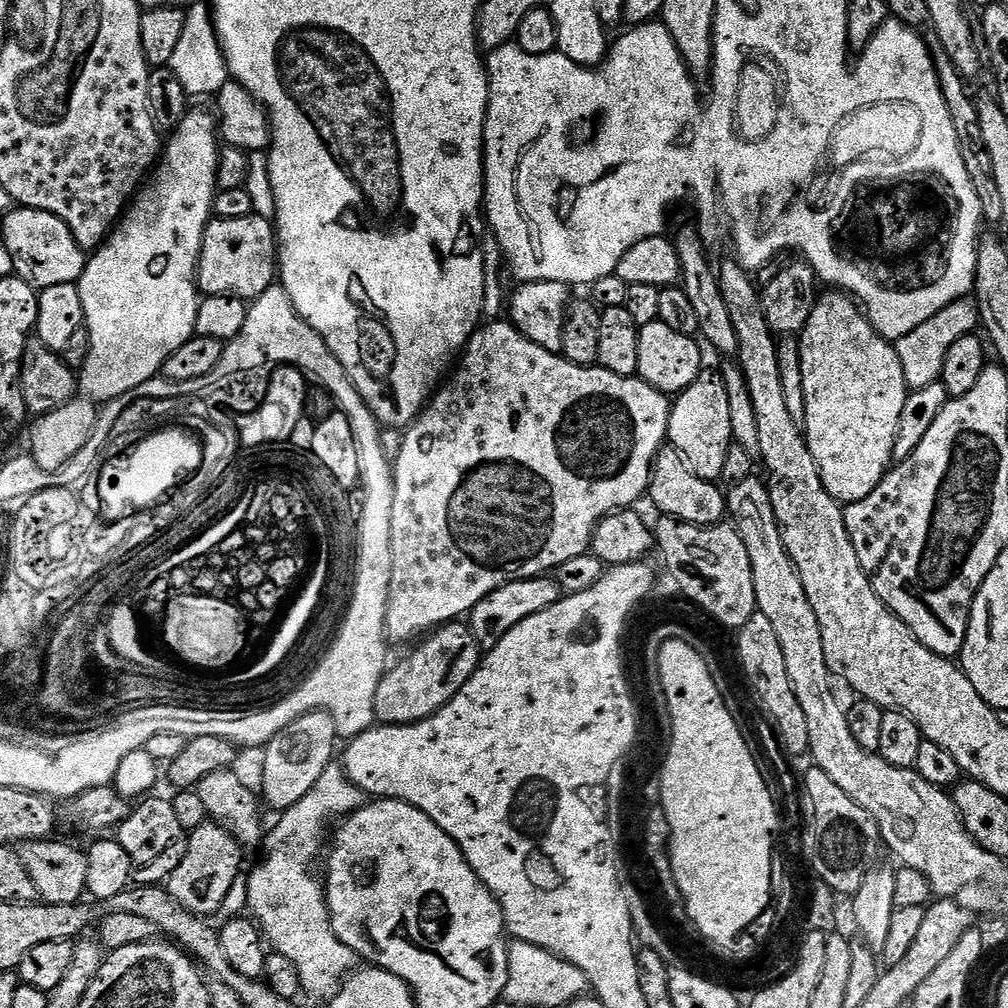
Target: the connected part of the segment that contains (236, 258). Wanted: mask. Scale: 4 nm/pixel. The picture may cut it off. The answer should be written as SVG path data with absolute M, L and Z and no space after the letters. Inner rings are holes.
M250 215L246 218L226 218L225 220L213 218L208 221L208 229L204 231L202 238L202 250L200 251L200 263L198 265L198 288L204 296L236 296L239 300L251 302L263 294L267 288L273 287L278 276L278 241L276 230L272 220L260 216Z

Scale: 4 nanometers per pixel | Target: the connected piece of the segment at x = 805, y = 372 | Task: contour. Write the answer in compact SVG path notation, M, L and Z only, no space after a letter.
M828 290L828 293L817 299L814 310L806 322L804 331L799 333L800 357L802 358L802 390L806 390L806 418L802 425L804 438L808 442L810 454L814 454L816 465L820 471L822 482L834 499L841 505L847 506L866 498L882 482L882 478L893 467L892 451L894 450L894 438L898 434L898 418L902 418L902 406L906 406L906 398L910 391L906 382L906 374L902 374L902 362L896 353L896 345L893 341L880 336L874 330L874 326L868 321L867 315L858 307L857 301L851 295L840 290Z

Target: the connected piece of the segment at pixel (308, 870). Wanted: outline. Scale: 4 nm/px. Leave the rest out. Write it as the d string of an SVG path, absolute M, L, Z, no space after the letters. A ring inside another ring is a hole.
M343 763L326 766L310 794L279 813L277 820L280 821L267 829L262 841L264 857L248 876L251 915L274 951L286 954L286 958L298 966L302 989L312 996L331 997L358 964L356 952L334 934L326 888L321 877L319 880L312 873L312 863L324 844L324 831L355 812L365 800L364 793L344 773Z

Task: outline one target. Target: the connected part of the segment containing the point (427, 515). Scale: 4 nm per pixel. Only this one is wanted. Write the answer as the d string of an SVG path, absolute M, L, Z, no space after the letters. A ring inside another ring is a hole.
M504 318L477 327L454 371L437 387L419 416L408 425L400 442L400 453L394 458L394 510L390 518L392 574L384 619L384 630L389 641L415 641L421 634L435 630L441 624L467 617L472 608L486 598L486 594L510 582L551 573L562 562L589 551L596 525L605 516L631 509L640 499L645 499L648 483L652 481L652 465L668 438L671 413L669 397L636 376L619 376L599 366L572 364L563 355L527 340Z

